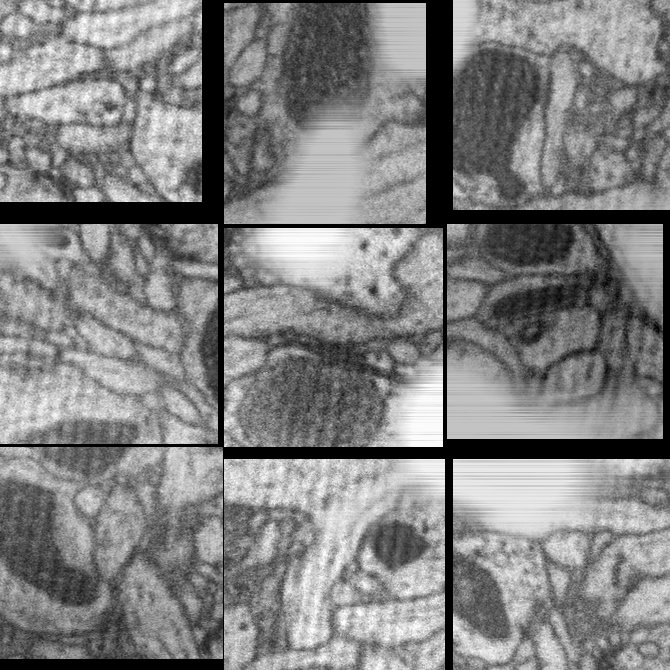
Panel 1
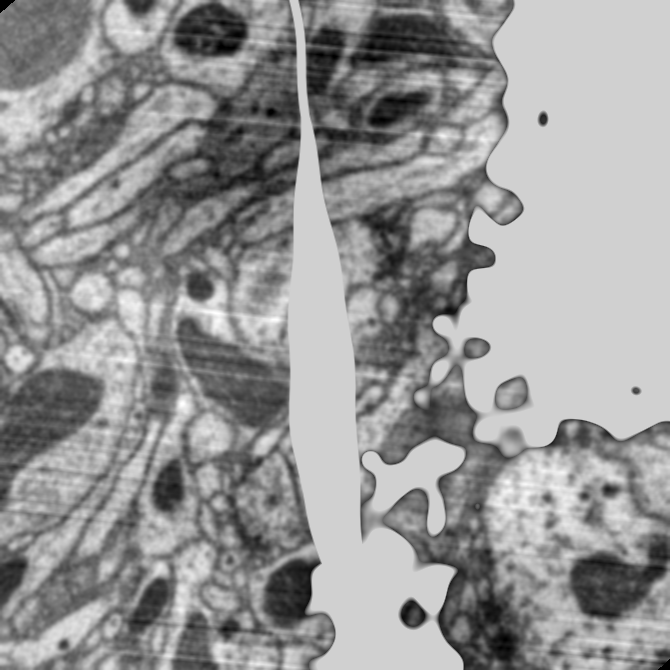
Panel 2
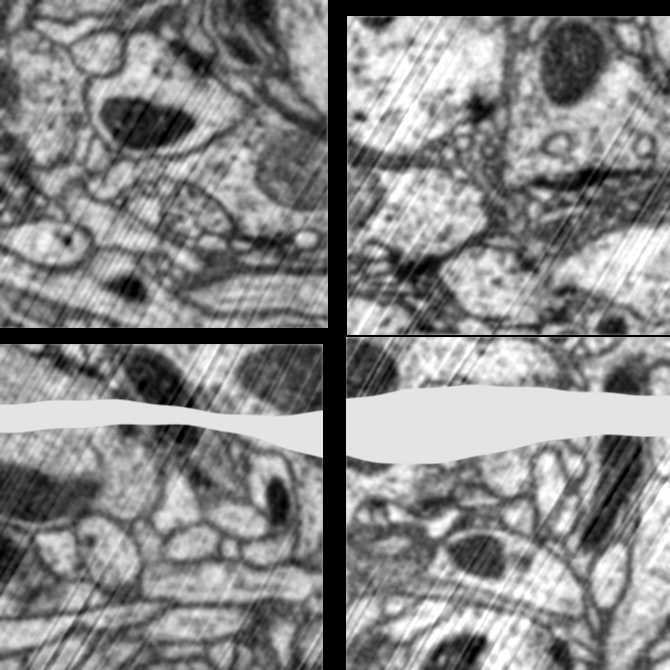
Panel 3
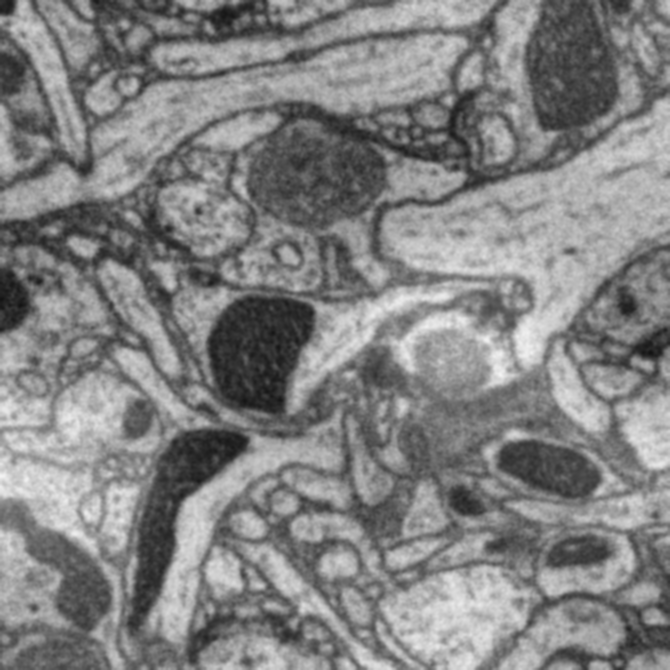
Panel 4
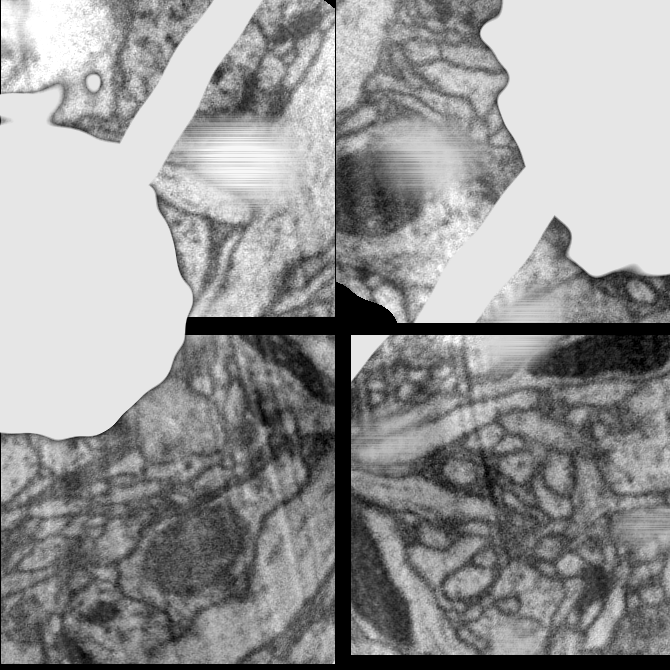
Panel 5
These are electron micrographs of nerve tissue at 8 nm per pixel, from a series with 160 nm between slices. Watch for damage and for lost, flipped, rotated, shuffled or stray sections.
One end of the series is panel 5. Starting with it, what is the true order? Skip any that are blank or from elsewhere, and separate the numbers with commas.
5, 4, 1, 2, 3

